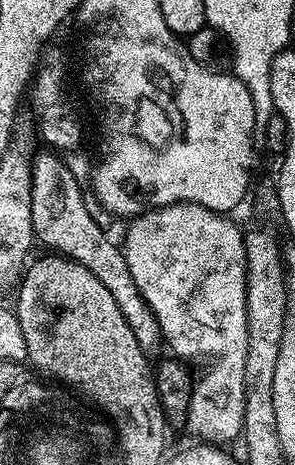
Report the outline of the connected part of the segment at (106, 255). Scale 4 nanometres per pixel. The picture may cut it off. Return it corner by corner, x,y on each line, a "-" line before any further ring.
43,150
39,157
34,157
31,166
31,221
36,241
47,247
44,249
85,266
85,270
89,270
89,274
93,274
97,282
101,282
101,286
105,286
105,290
113,294
139,345
145,350
152,350
151,348
161,344
159,323
155,321
151,307
147,305
129,274
120,245
116,241
114,244
107,240
102,226
87,209
88,197
83,196
79,189
78,178
58,158
60,159
54,151

